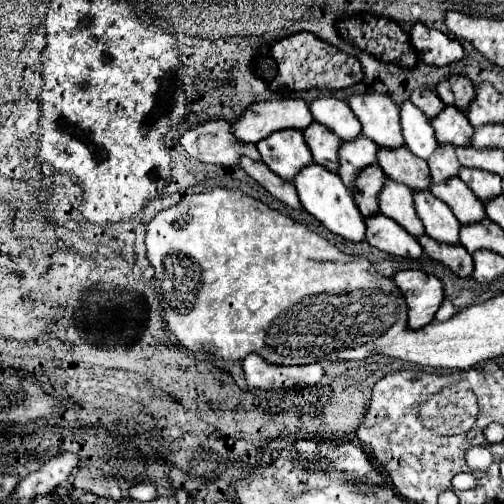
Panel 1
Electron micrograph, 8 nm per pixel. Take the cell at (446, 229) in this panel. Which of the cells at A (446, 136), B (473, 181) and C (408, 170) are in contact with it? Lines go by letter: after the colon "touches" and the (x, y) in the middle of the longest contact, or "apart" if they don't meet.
A: apart
B: apart
C: touches (420, 189)

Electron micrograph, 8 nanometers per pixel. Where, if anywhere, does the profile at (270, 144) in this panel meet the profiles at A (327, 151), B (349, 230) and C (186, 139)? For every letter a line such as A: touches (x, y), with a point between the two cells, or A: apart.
A: touches (307, 145)
B: touches (301, 169)
C: touches (258, 151)

